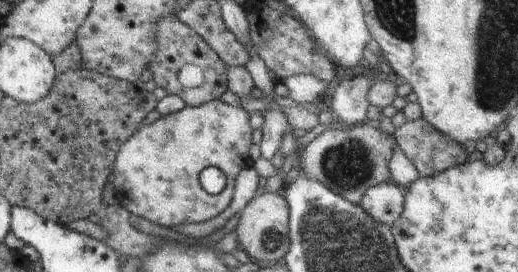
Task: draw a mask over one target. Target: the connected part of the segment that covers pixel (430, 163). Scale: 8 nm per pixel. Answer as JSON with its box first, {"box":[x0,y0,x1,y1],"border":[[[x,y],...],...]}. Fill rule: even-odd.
{"box":[392,119,466,177],"border":[[[425,119],[405,121],[392,134],[421,177],[430,177],[466,160],[465,146],[452,141]]]}

